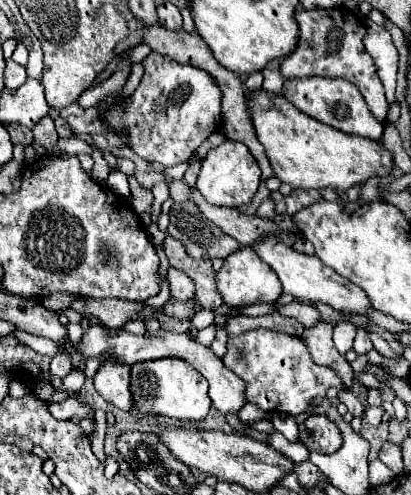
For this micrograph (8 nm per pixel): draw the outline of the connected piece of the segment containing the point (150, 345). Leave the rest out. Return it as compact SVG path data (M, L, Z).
M91 325L89 331L81 337L79 343L73 343L69 337L57 343L59 353L73 357L73 353L77 353L79 363L87 363L89 359L101 359L101 363L105 361L115 361L119 365L135 365L135 363L143 363L143 361L155 361L155 359L163 359L163 357L177 357L183 359L187 363L191 363L207 381L209 381L209 397L213 401L213 405L221 411L221 413L233 413L239 411L245 405L245 383L235 375L229 373L229 369L225 369L225 365L221 363L221 359L217 359L213 355L213 351L201 343L197 343L191 335L187 333L171 333L165 329L159 329L155 335L133 335L129 331L111 331L105 325Z

